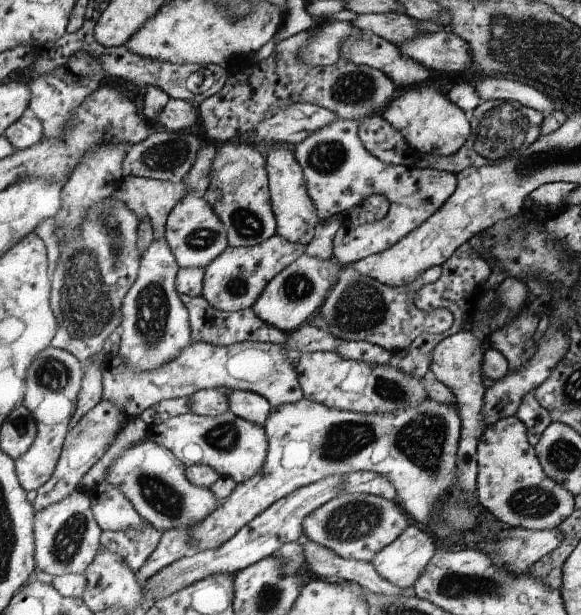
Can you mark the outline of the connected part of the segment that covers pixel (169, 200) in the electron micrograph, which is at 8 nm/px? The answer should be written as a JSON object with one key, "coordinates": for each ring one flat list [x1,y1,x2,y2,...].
{"coordinates":[[127,176,113,197,122,200,140,219,147,216,151,221,154,238,165,238,168,218,189,191,185,180,173,182]]}

